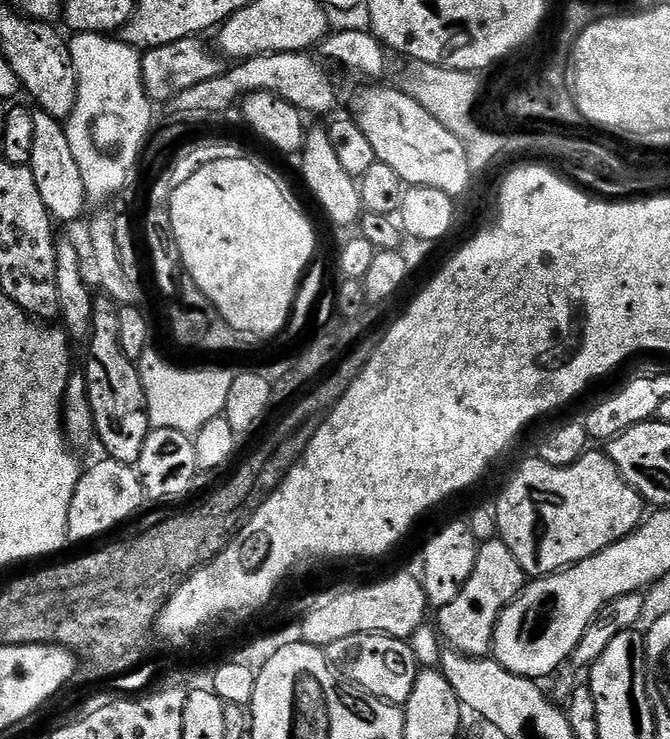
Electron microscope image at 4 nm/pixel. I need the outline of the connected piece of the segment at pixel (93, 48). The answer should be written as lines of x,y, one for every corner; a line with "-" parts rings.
77,32
68,40
68,49
78,78
78,98
66,121
70,151
82,170
82,182
93,205
100,206
116,196
128,184
132,171
138,168
152,128
153,105
148,99
142,78
141,53
119,38
99,32

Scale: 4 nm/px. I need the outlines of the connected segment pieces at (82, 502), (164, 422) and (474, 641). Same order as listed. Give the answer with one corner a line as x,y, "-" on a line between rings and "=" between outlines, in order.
103,458
93,468
85,467
80,481
70,498
68,511
68,538
74,545
92,540
119,524
124,524
143,504
146,504
144,487
135,467
111,458
=
152,350
145,351
140,357
138,367
144,396
148,400
148,422
152,428
169,428
195,434
199,428
206,426
206,422
223,413
222,390
215,379
198,377
194,370
175,368
162,357
155,356
=
495,538
479,545
476,565
461,592
449,605
439,609
438,632
443,643
461,656
484,658
492,652
492,639
496,633
496,623
504,609
520,595
526,583
526,574
514,558
510,546

